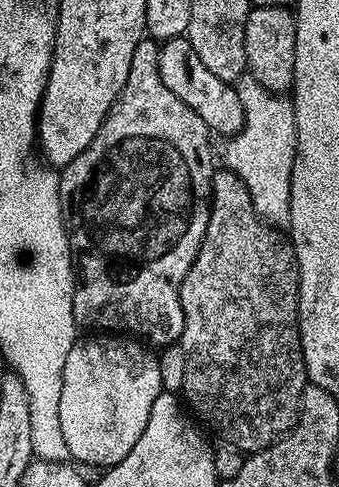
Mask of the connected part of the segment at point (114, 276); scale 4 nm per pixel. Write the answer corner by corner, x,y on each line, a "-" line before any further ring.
144,38
133,50
129,78
125,78
125,86
101,130
97,130
87,149
62,169
59,197
77,269
73,294
76,325
166,346
182,341
181,282
185,282
185,274
189,274
189,266
197,258
209,222
213,136
205,122
161,82
159,49
154,39

